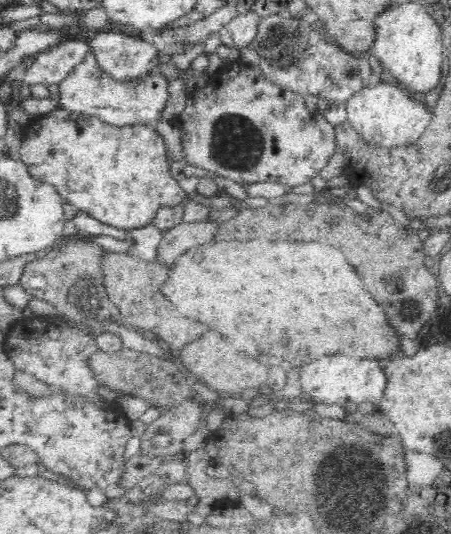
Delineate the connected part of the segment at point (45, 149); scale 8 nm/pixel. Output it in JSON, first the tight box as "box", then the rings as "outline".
{"box":[20,108,186,229],"outline":[[[58,108],[49,112],[48,114],[39,115],[34,117],[23,130],[22,134],[22,145],[20,147],[20,160],[23,161],[29,169],[33,178],[37,180],[51,183],[61,196],[63,196],[65,202],[75,205],[78,210],[83,210],[85,214],[110,225],[111,227],[116,227],[117,229],[136,229],[142,228],[148,225],[152,225],[157,212],[161,207],[166,207],[167,205],[174,205],[181,202],[186,194],[183,188],[179,185],[179,181],[173,178],[171,174],[169,157],[167,157],[167,148],[165,148],[165,142],[163,142],[163,137],[161,137],[157,130],[153,126],[148,125],[123,125],[123,126],[113,126],[109,123],[100,121],[96,117],[81,114],[81,112],[70,111],[63,108]]]}

